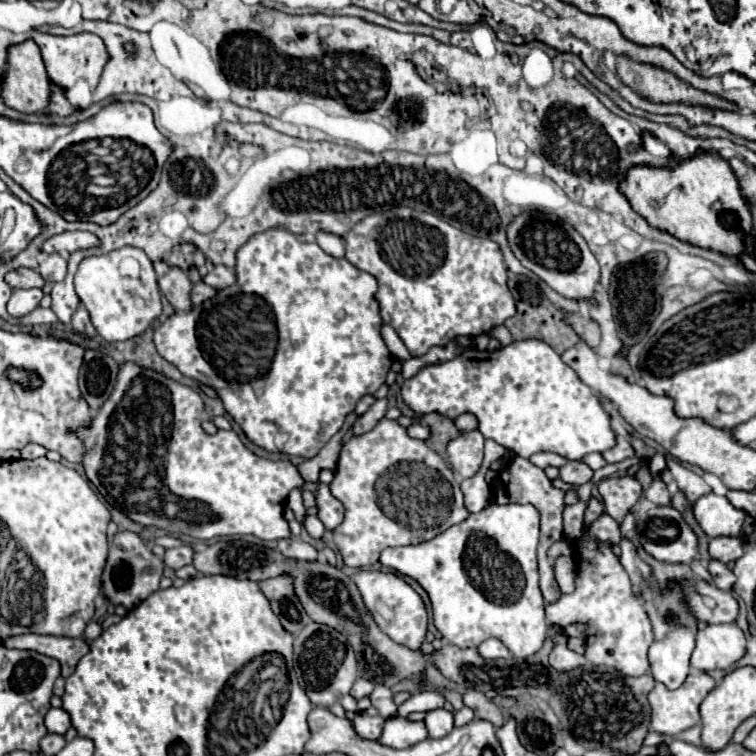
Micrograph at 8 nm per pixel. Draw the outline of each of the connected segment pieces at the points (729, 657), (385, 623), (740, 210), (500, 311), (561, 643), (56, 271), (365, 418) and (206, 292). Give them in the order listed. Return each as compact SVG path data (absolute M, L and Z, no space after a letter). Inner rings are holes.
M736 623L706 625L696 633L690 665L698 671L730 669L746 653L746 635Z
M360 569L352 575L352 579L364 599L366 609L372 613L372 619L376 621L380 631L386 633L392 641L412 651L420 651L422 643L426 641L426 631L428 631L428 611L422 597L396 573Z
M698 151L688 159L674 159L668 167L632 165L624 173L618 189L652 227L664 229L682 241L714 249L720 253L740 255L744 251L744 235L752 227L750 209L746 207L736 175L728 161L710 151Z
M396 207L368 215L344 235L344 247L348 261L376 277L380 317L396 329L412 357L460 335L488 333L516 313L498 245L468 235L432 213Z
M558 629L558 633L552 637L554 649L550 653L550 665L556 667L558 671L570 671L574 667L584 665L584 655L578 655L568 649L568 635L564 629Z
M52 253L48 255L48 259L38 267L38 273L50 281L50 283L56 283L56 281L62 281L66 277L66 257L60 255L60 253Z
M376 399L376 403L354 423L354 435L362 435L370 431L386 415L386 409L388 409L388 399Z
M198 281L198 283L194 283L192 285L192 293L190 293L190 301L194 303L194 305L200 305L204 299L208 299L208 297L212 297L216 291L210 287L210 285L204 285L202 281Z

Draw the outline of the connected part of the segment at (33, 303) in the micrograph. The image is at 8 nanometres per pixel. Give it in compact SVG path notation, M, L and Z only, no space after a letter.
M14 289L12 299L8 301L8 313L14 317L22 317L38 307L42 299L42 289Z

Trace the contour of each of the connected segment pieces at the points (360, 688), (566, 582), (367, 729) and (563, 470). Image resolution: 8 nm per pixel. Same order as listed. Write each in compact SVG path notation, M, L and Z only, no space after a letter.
M358 679L358 681L356 681L354 685L352 685L352 689L350 689L350 695L352 695L354 699L362 699L362 697L370 697L372 689L374 689L374 685L372 685L370 681L366 681L366 679Z
M560 555L554 561L554 573L556 573L556 581L558 581L562 593L572 593L572 589L574 589L574 577L576 577L574 559L568 557L568 555Z
M356 713L356 717L354 717L354 729L364 739L378 741L380 733L382 733L382 727L384 727L384 719L380 715L370 717L366 713Z
M568 461L566 465L560 467L560 479L566 483L572 483L576 487L588 483L592 479L592 475L594 475L594 471L582 461Z

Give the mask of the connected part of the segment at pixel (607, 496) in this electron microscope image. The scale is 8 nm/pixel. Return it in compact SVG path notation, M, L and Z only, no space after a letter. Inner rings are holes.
M634 477L604 479L600 481L598 491L604 501L604 513L614 517L616 521L622 521L642 495L642 487Z

